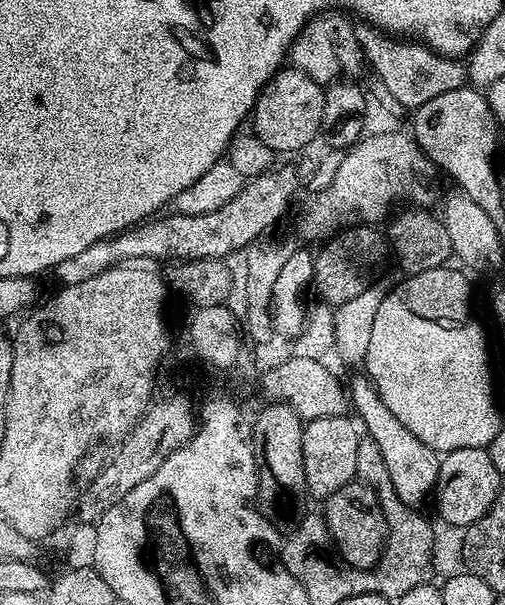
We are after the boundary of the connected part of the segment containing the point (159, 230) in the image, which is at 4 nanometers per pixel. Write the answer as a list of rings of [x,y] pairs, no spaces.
[[[280,166],[271,167],[261,176],[247,179],[240,192],[230,202],[220,206],[219,209],[212,210],[211,213],[196,214],[195,216],[163,215],[161,218],[151,219],[149,222],[143,222],[125,232],[120,232],[117,236],[110,237],[109,240],[92,242],[92,246],[80,250],[80,254],[75,254],[72,258],[64,258],[64,262],[60,262],[52,269],[52,276],[59,280],[59,285],[62,288],[67,288],[68,286],[80,286],[80,282],[89,282],[91,278],[104,274],[110,268],[121,268],[131,262],[150,262],[146,260],[177,262],[179,260],[230,258],[233,252],[241,253],[254,241],[263,239],[268,233],[266,231],[289,210],[290,203],[293,202],[297,192],[298,176],[292,169],[280,168]]]

